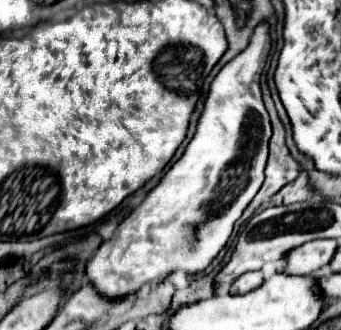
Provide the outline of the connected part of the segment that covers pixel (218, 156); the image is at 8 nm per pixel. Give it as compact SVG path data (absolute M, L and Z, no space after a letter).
M259 22L249 38L247 48L231 62L227 62L211 82L205 108L197 124L197 132L181 160L171 166L171 170L147 194L147 198L119 224L113 238L103 242L97 254L87 262L87 276L91 282L95 282L95 286L99 286L99 290L103 290L103 294L111 294L111 298L121 298L123 294L137 294L143 284L155 280L159 274L173 272L179 268L189 274L199 274L227 244L233 232L233 224L243 214L251 198L257 194L265 178L263 170L269 156L269 138L273 132L269 114L261 100L259 80L267 64L269 50L269 26L267 22Z

